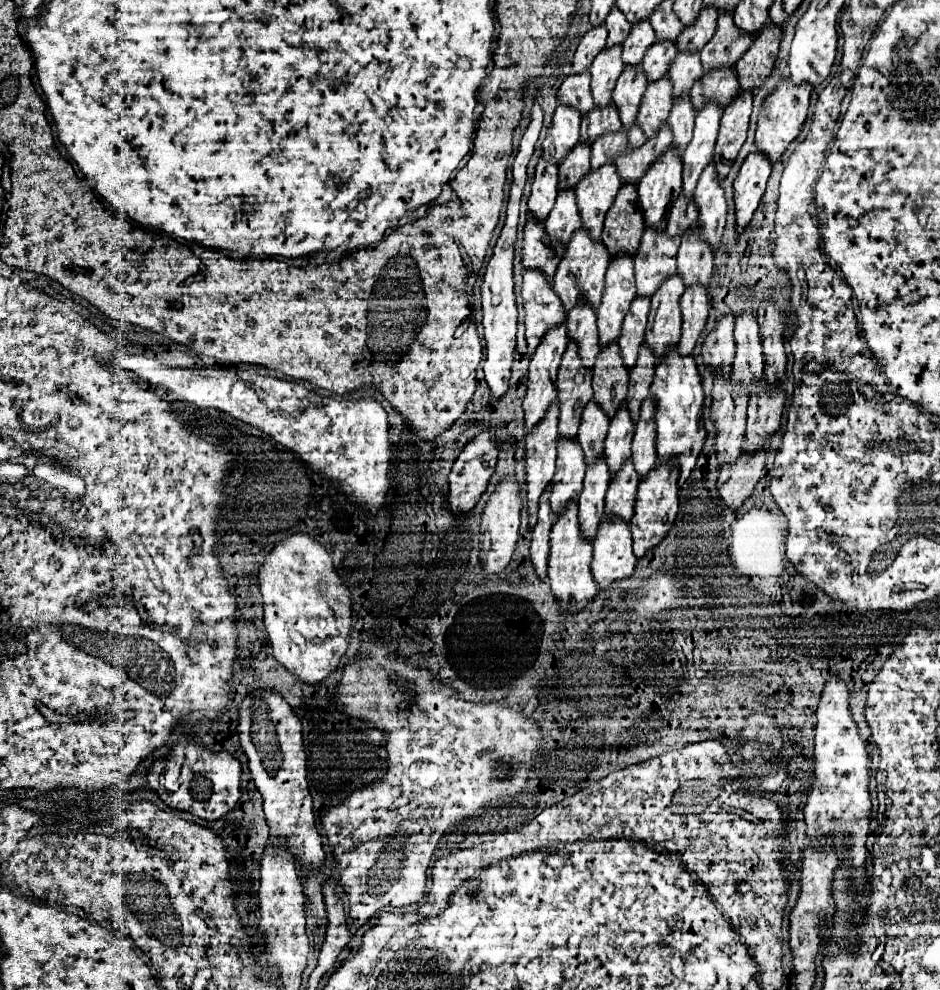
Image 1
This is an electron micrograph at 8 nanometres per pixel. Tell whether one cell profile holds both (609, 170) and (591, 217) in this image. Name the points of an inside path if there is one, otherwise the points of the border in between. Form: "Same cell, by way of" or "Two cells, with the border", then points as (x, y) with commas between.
Same cell, by way of (590, 216)

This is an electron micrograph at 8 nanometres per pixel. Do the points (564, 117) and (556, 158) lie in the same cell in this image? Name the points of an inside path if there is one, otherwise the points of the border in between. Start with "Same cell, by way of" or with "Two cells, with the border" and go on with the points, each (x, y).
Same cell, by way of (562, 138)

